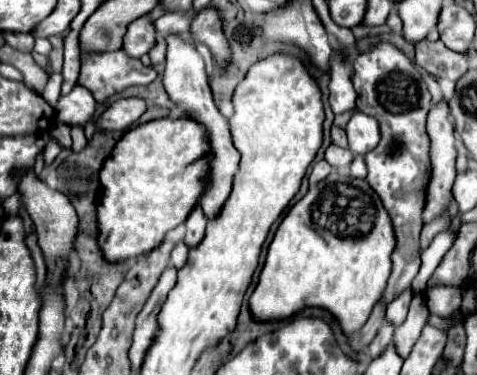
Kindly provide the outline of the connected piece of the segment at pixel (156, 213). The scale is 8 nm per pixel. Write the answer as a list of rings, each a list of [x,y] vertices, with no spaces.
[[[158,119],[126,131],[100,171],[102,195],[98,197],[98,247],[102,247],[102,255],[106,255],[110,263],[122,263],[150,253],[162,243],[170,229],[186,221],[204,191],[206,157],[206,131],[190,119]]]

